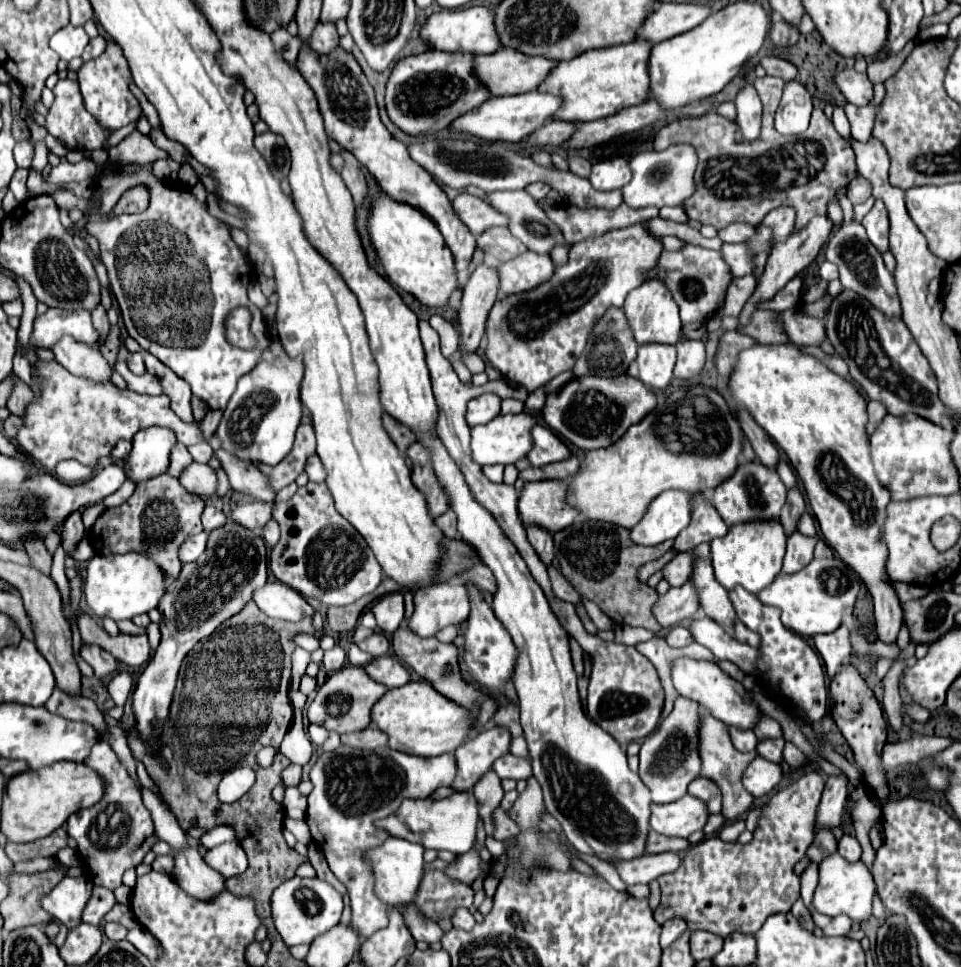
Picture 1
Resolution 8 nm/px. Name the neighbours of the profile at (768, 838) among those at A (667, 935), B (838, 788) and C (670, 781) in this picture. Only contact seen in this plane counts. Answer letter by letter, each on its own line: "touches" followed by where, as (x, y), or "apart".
A: touches (677, 916)
B: touches (818, 805)
C: apart

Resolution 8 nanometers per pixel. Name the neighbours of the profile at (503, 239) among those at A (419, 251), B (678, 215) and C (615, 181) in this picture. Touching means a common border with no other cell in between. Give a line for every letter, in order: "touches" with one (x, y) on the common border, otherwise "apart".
A: apart
B: apart
C: apart

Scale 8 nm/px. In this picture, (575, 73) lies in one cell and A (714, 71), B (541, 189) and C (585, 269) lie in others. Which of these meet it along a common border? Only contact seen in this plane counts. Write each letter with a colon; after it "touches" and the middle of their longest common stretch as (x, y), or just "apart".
A: touches (648, 73)
B: apart
C: apart

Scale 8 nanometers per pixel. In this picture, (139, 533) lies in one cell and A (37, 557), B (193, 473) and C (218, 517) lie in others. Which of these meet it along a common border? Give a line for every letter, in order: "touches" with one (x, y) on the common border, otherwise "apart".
A: apart
B: touches (190, 492)
C: touches (201, 518)

